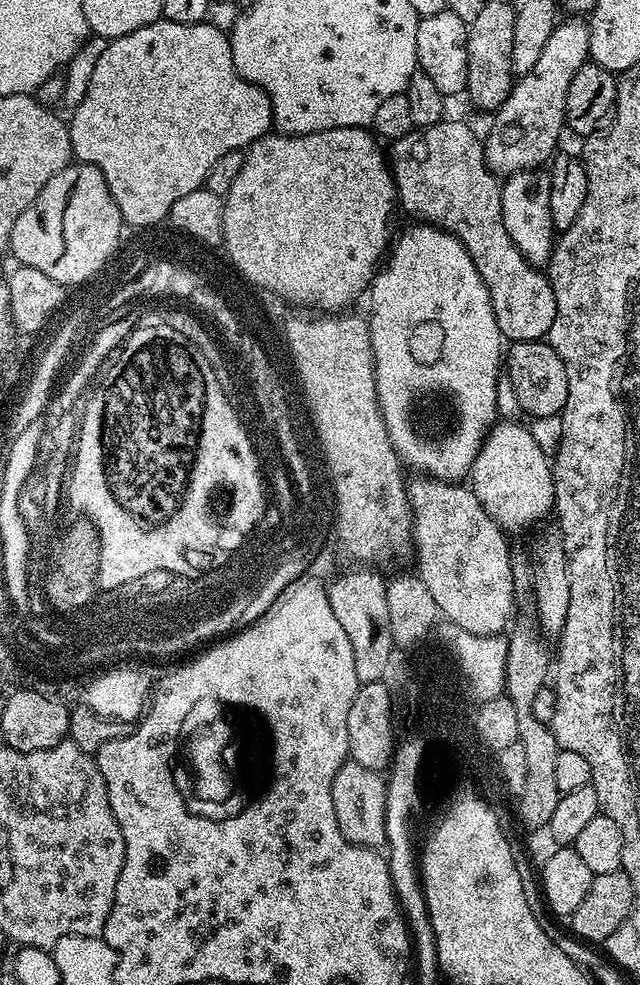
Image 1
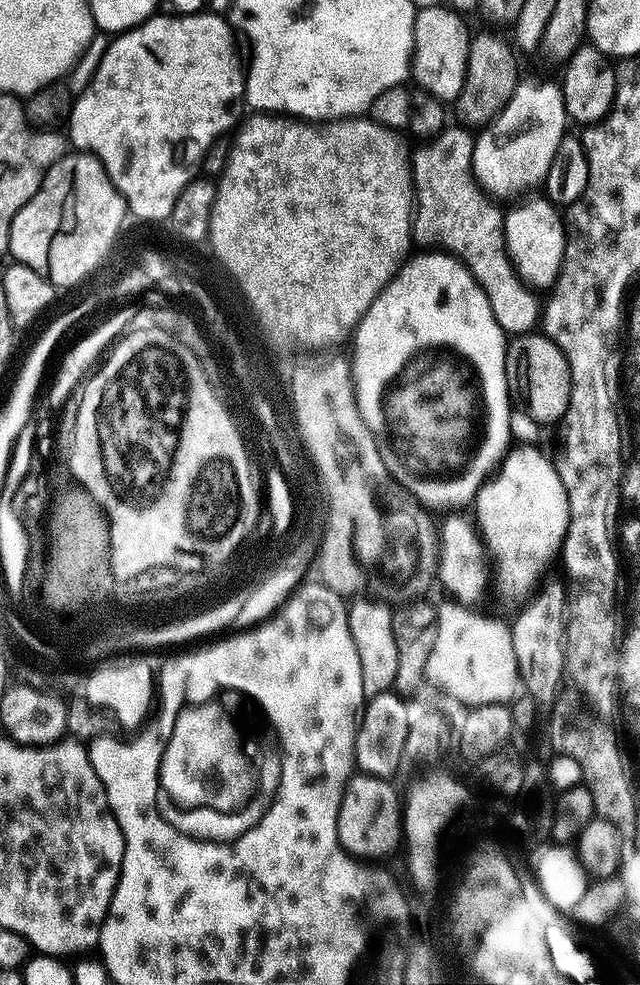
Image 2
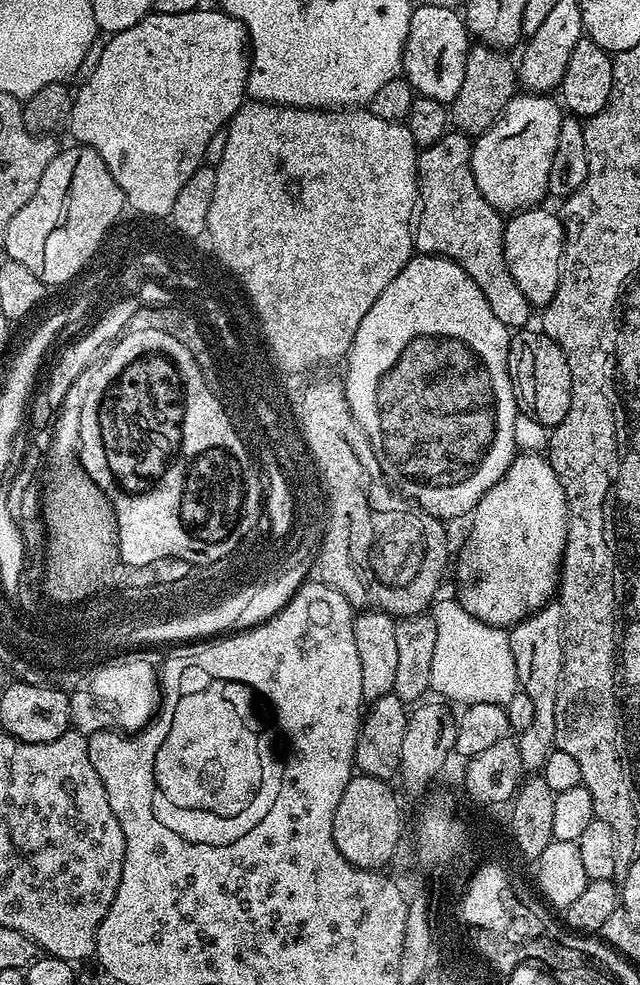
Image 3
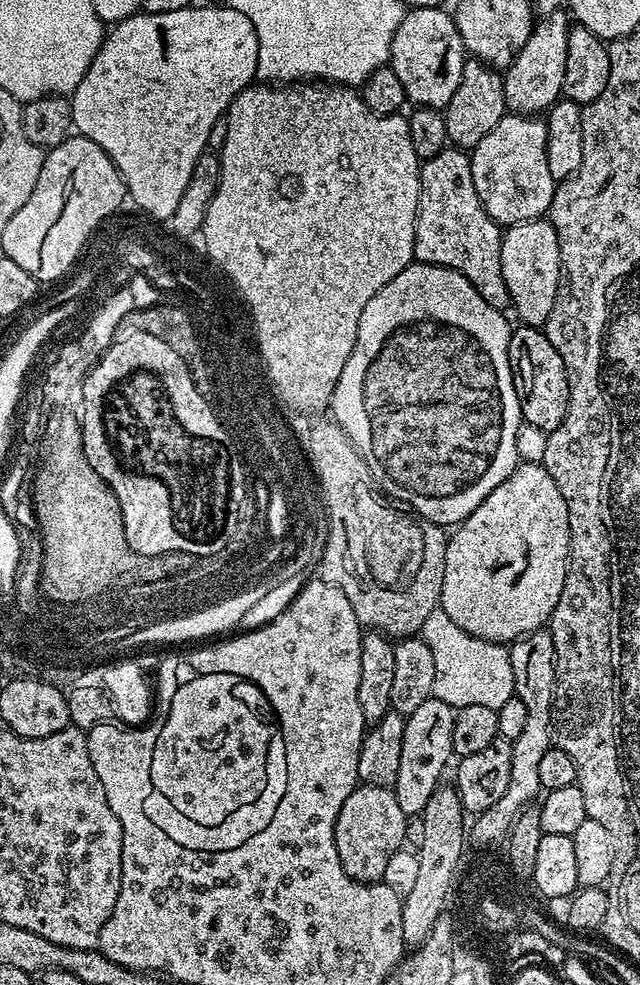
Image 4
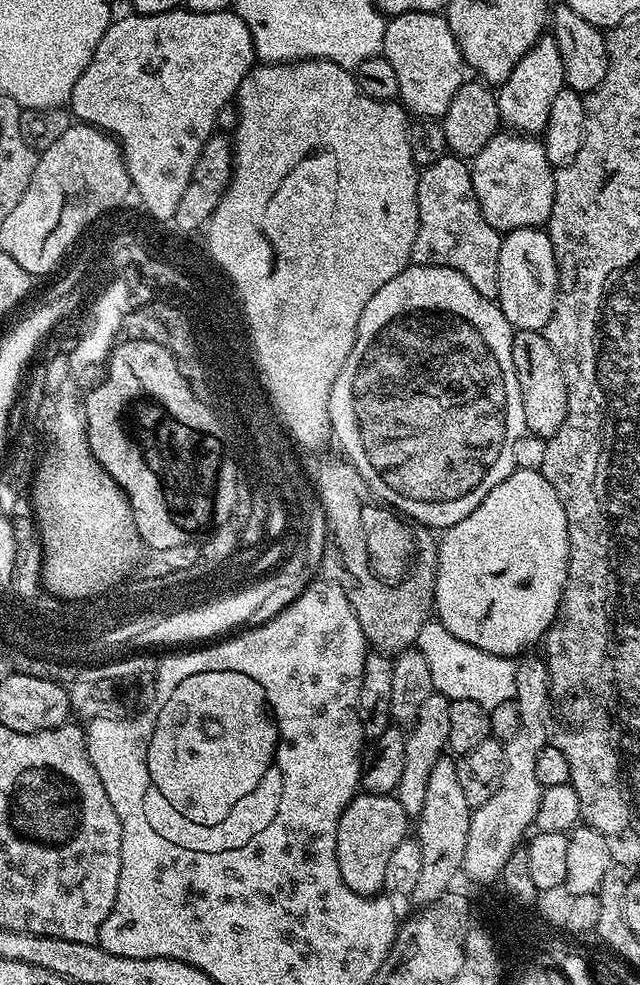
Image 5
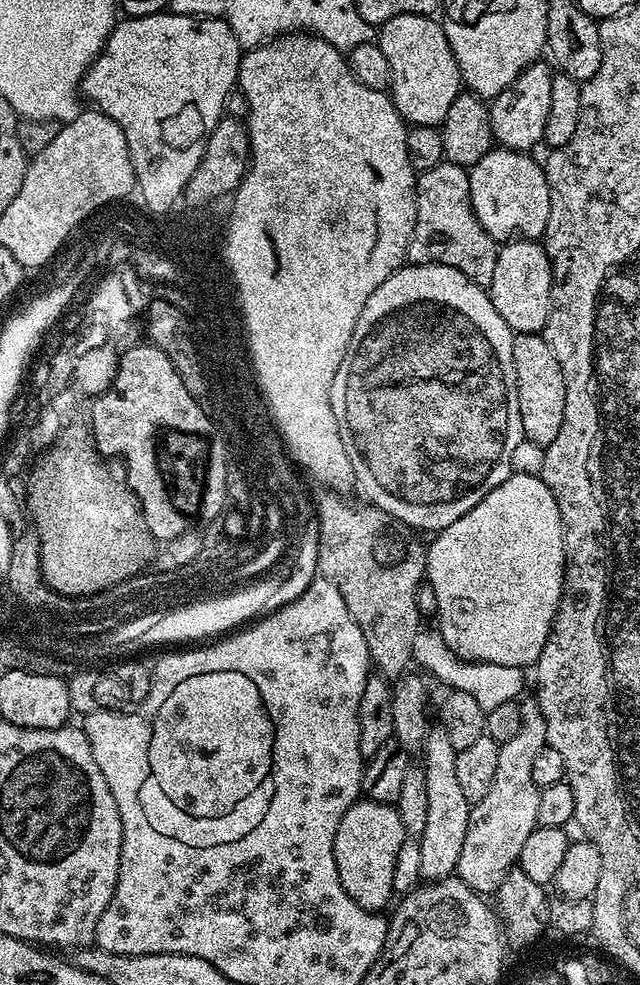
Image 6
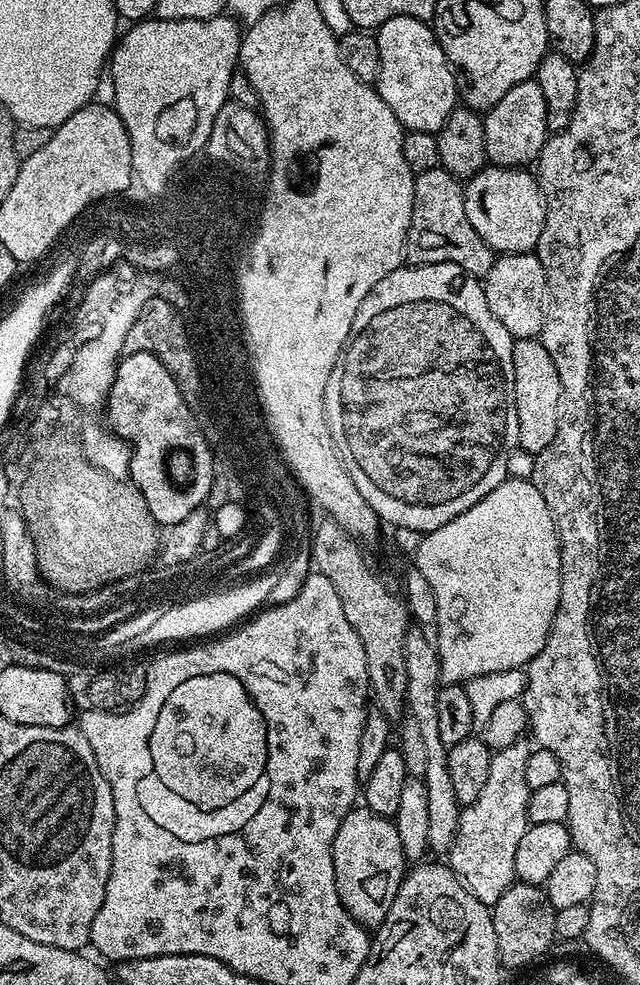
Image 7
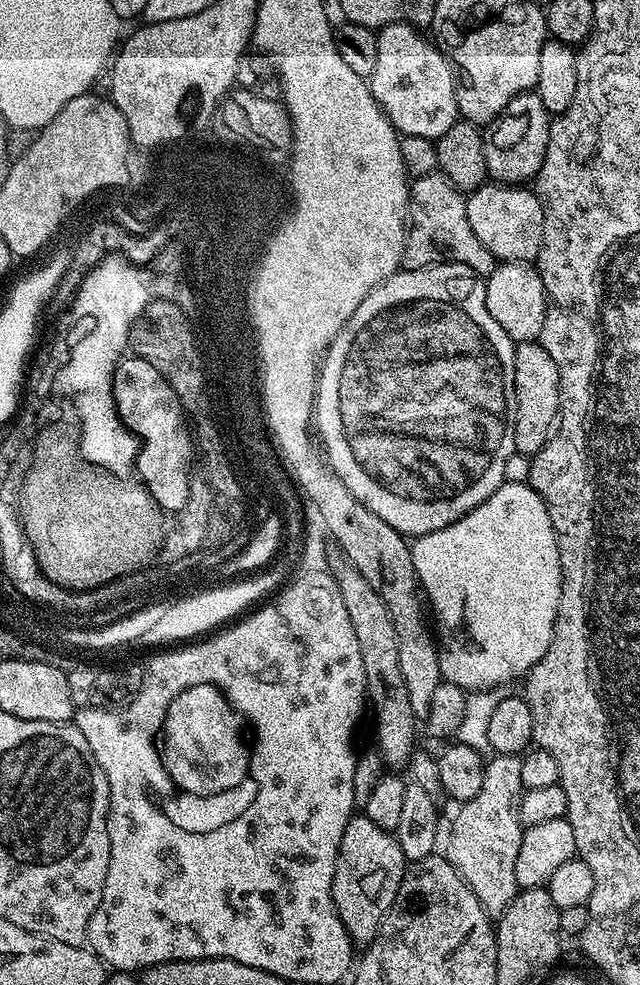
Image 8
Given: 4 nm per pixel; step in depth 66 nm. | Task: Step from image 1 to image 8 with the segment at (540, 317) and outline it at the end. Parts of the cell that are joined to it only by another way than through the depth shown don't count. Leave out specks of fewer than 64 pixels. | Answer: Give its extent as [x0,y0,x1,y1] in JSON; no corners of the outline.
[404,171,498,278]

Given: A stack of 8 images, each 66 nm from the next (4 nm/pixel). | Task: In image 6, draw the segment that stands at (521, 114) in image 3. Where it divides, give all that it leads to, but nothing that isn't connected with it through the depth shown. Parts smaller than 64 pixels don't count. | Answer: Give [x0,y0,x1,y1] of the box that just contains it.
[468,146,550,242]

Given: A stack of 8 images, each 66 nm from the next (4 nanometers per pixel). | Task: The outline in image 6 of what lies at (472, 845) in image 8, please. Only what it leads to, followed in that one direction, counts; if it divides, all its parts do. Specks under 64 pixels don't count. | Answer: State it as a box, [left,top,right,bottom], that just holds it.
[455,698,548,894]

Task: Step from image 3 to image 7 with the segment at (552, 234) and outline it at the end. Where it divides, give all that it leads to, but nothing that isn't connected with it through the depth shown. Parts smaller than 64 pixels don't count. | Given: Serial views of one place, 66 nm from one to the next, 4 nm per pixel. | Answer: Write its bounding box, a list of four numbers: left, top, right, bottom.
[483,252,548,340]

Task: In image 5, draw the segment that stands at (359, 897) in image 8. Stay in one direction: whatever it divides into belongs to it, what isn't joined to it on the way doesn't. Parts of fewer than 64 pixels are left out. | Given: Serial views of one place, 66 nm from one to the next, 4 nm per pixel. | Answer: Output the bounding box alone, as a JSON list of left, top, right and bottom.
[336,792,410,896]

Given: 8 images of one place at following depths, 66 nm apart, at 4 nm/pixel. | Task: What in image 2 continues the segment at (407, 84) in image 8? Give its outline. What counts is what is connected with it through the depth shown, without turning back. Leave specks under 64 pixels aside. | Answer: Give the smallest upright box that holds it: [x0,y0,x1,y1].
[411,6,470,102]

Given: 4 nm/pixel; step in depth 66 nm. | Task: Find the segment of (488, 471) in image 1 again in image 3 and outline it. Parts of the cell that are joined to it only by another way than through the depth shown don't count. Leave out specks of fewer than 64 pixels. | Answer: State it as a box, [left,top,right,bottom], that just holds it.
[454,454,568,629]

